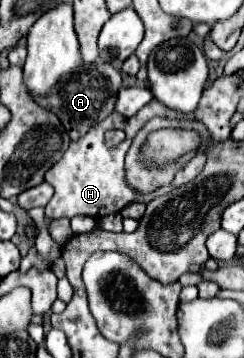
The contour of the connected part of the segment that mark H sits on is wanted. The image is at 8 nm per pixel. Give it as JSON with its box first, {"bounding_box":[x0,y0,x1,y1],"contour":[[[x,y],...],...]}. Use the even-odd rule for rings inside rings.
{"bounding_box":[45,99,205,219],"contour":[[[151,99],[137,115],[133,117],[123,117],[119,115],[117,111],[111,113],[105,121],[97,123],[93,129],[89,129],[89,133],[77,141],[71,141],[69,149],[63,153],[63,157],[45,173],[45,179],[53,185],[55,189],[55,195],[53,199],[47,203],[45,207],[45,217],[47,219],[59,219],[59,217],[75,217],[75,215],[93,215],[93,217],[105,217],[109,213],[119,213],[123,207],[131,205],[131,203],[149,203],[153,201],[157,195],[165,195],[165,193],[171,193],[173,189],[193,181],[201,171],[203,171],[203,165],[205,165],[205,157],[193,157],[177,175],[175,175],[175,181],[171,185],[165,185],[165,187],[159,187],[157,191],[153,193],[137,193],[133,191],[127,183],[125,183],[125,169],[123,169],[123,159],[125,159],[125,153],[131,145],[131,139],[135,137],[135,133],[151,119],[151,117],[173,117],[173,119],[183,119],[185,113],[181,111],[175,111],[175,109],[169,109],[165,107],[159,99]],[[109,129],[121,129],[125,131],[127,139],[117,145],[115,149],[109,149],[105,145],[105,131]]]}

